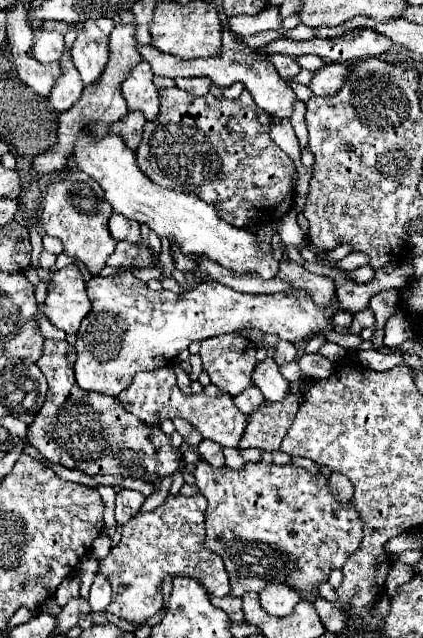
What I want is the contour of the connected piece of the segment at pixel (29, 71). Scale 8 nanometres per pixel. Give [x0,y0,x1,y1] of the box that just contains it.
[17,56,61,96]

